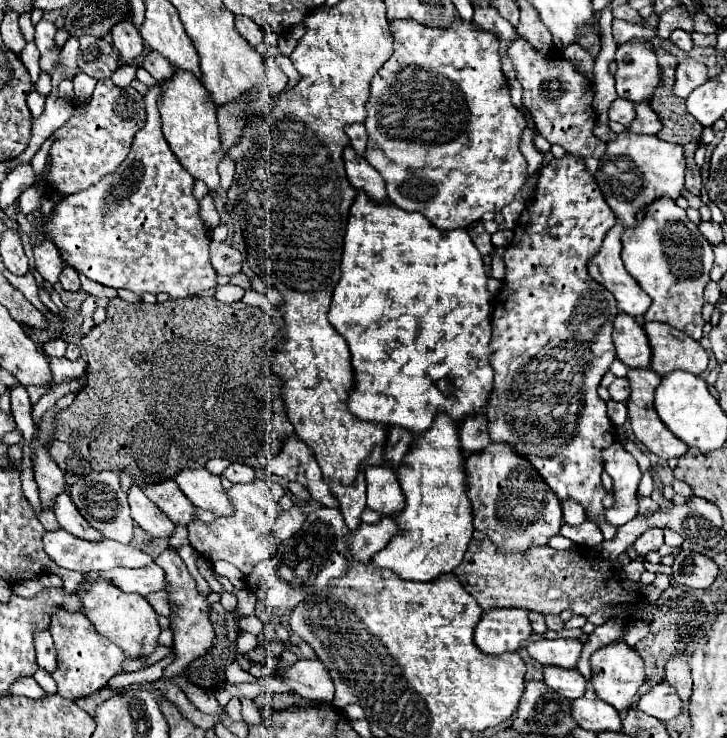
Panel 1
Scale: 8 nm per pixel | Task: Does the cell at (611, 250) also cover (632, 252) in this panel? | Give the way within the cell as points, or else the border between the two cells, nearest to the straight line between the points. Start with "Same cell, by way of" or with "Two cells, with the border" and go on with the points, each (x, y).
Two cells, with the border (624, 227), (622, 259), (625, 268), (629, 274), (633, 275), (639, 286), (649, 294), (652, 300), (649, 310), (645, 312), (641, 320)

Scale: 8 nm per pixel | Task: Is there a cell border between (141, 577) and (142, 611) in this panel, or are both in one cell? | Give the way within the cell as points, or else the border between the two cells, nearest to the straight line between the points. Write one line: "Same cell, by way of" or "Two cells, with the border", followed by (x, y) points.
Two cells, with the border (83, 582), (91, 582), (92, 579), (98, 578), (109, 579), (110, 583), (117, 585), (122, 591), (137, 592), (138, 595), (145, 597)

